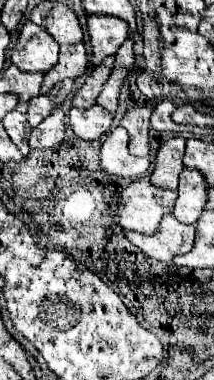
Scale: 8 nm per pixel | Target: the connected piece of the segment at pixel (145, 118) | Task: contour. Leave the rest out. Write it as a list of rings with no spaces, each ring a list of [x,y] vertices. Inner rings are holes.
[[[152,105],[138,107],[138,109],[128,109],[126,115],[122,117],[122,127],[130,133],[130,153],[138,157],[146,157],[150,153],[148,145],[148,129],[150,129],[150,113]]]

